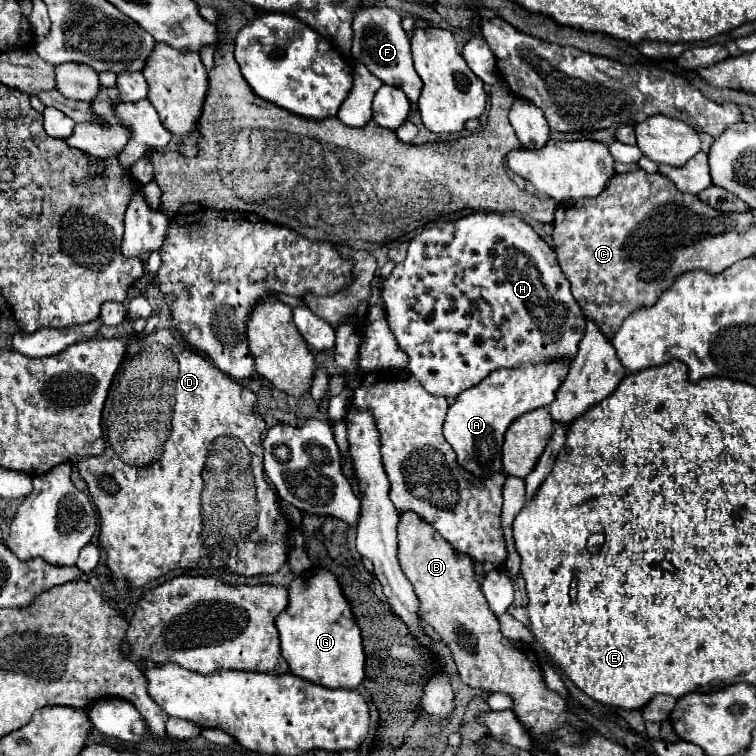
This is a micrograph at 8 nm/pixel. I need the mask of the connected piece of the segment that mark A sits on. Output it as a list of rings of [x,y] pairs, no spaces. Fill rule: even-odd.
[[[543,362],[525,364],[511,370],[491,372],[489,378],[477,386],[459,394],[459,398],[449,406],[443,434],[457,454],[457,462],[473,476],[483,476],[487,472],[503,472],[501,444],[507,426],[521,414],[537,408],[547,408],[561,382],[569,370],[567,362]]]

